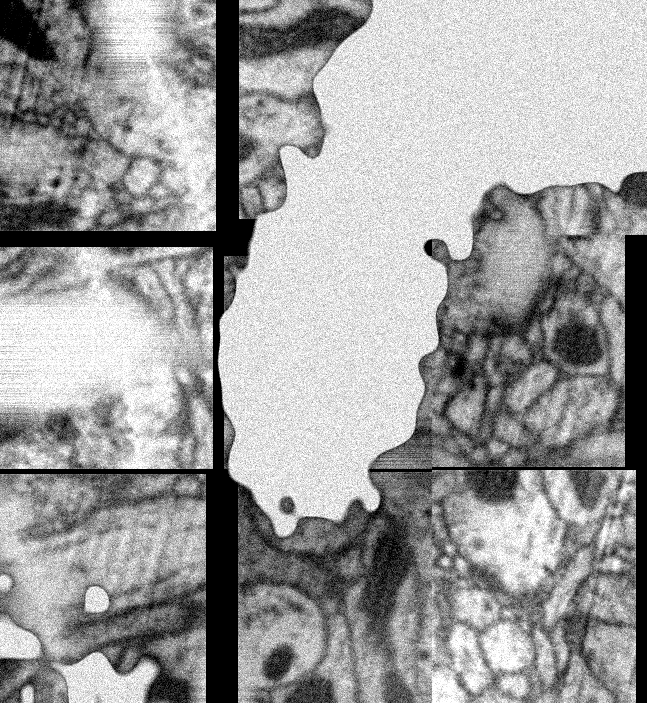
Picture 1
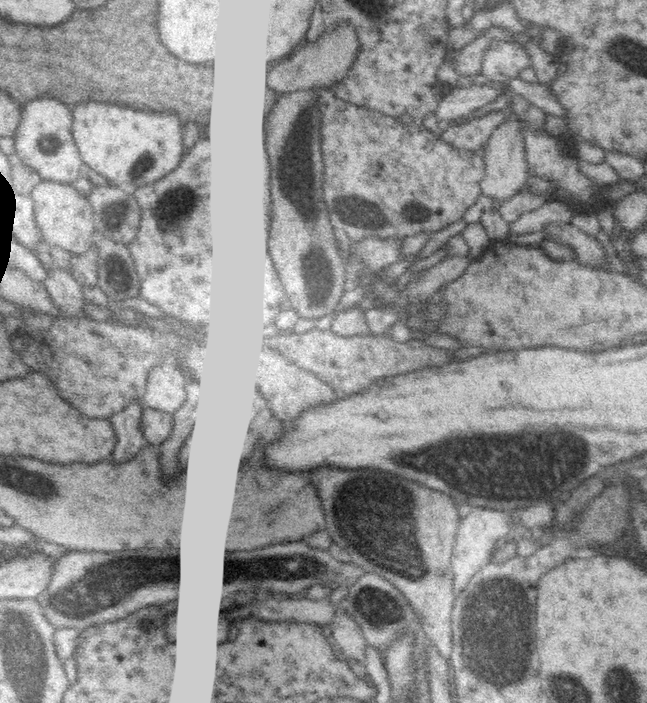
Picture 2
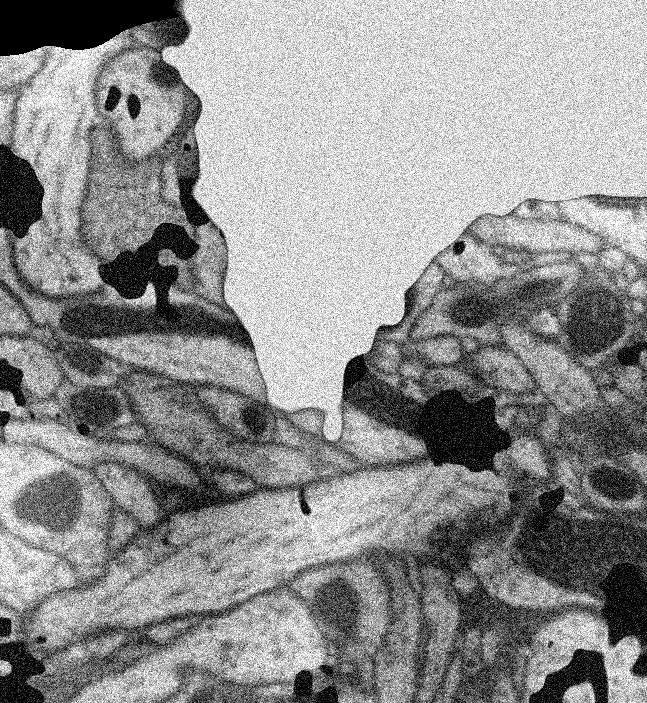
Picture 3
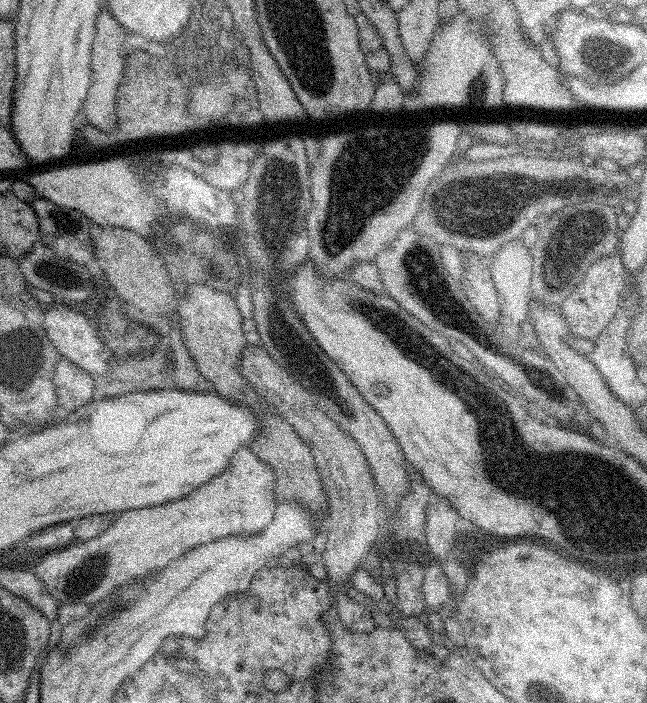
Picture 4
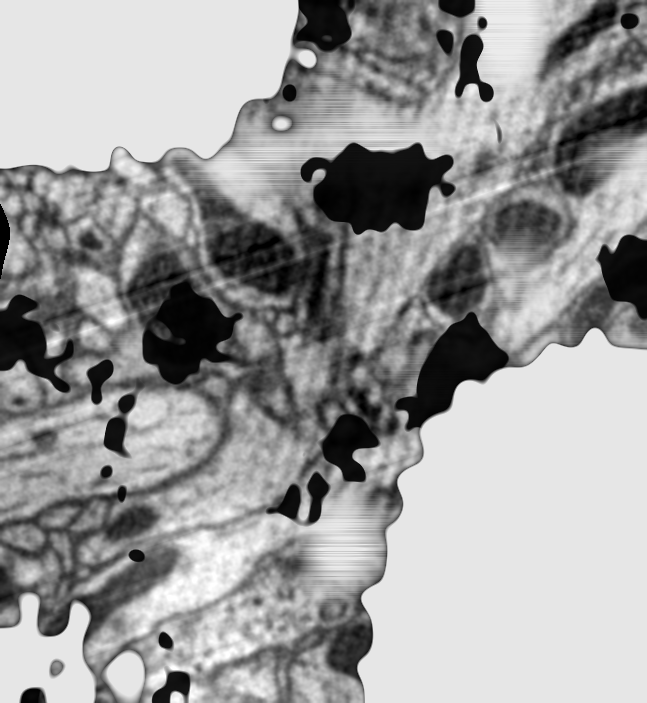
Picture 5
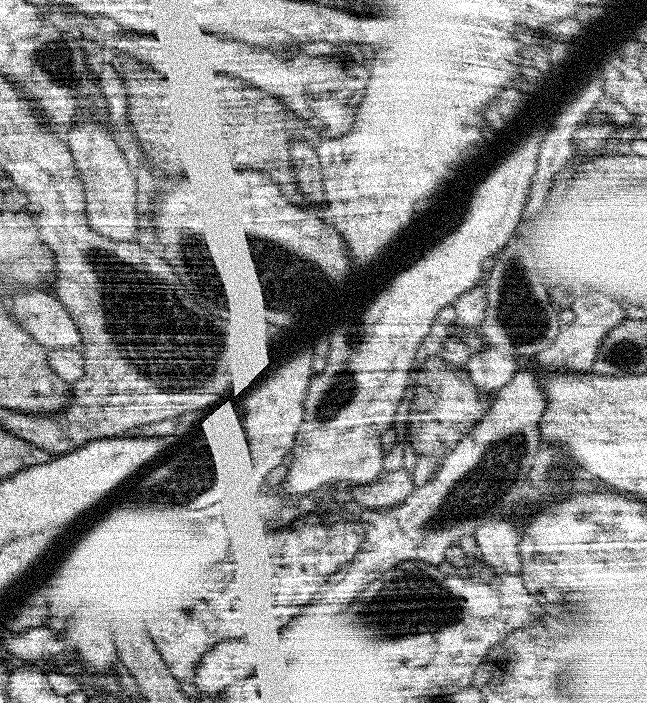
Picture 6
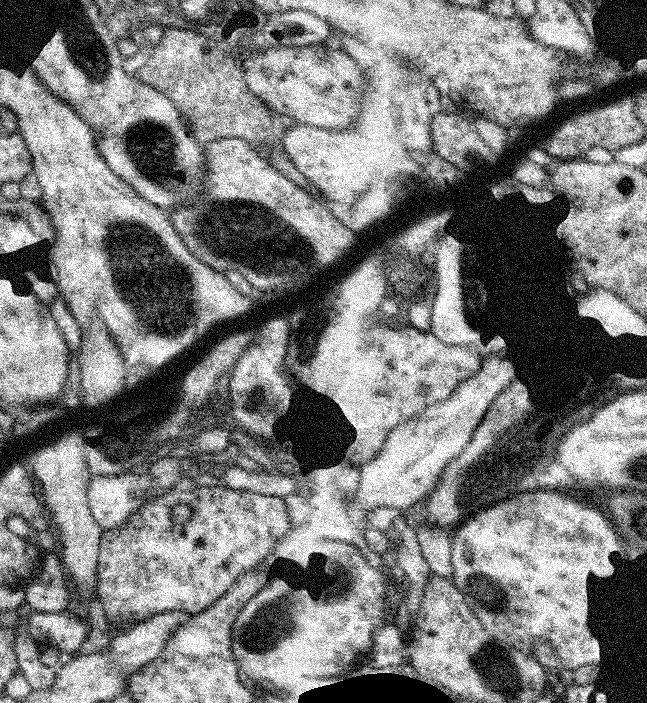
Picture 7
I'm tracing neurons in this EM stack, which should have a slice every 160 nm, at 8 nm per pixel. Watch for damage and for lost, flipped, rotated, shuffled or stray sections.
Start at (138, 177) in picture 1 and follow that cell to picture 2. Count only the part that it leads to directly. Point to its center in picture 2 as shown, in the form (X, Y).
(506, 172)

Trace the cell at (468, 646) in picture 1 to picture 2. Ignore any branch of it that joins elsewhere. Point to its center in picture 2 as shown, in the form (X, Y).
(127, 426)

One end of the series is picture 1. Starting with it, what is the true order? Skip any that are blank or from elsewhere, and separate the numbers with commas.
1, 2, 3, 4, 5, 6, 7

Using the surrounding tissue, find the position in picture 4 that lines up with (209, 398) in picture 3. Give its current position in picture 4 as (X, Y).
(186, 283)

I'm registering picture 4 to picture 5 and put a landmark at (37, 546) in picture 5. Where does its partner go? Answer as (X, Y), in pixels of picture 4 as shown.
(22, 579)

